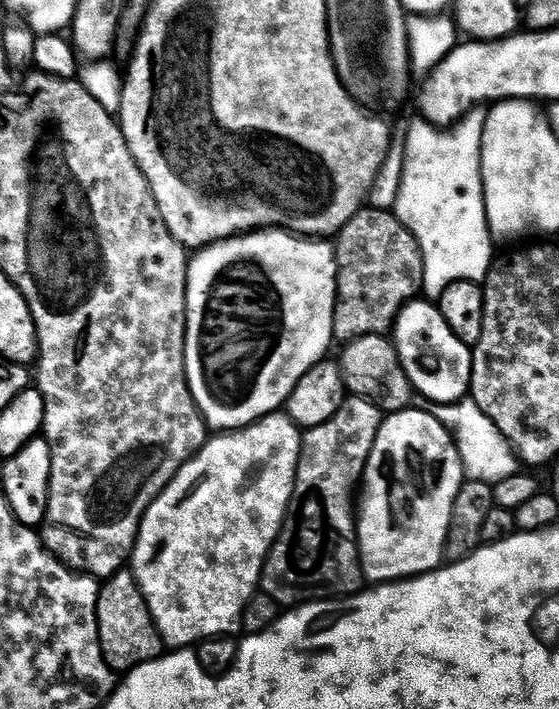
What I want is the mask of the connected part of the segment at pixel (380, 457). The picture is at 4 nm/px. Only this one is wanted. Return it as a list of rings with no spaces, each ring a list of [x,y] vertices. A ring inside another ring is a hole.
[[[409,406],[402,412],[385,415],[384,424],[378,430],[376,441],[370,450],[370,458],[364,466],[362,486],[363,482],[364,497],[360,500],[356,535],[360,542],[360,565],[364,568],[365,581],[395,582],[398,580],[411,580],[413,576],[425,576],[428,572],[434,572],[441,567],[442,561],[446,556],[448,531],[450,530],[450,518],[454,510],[454,502],[458,498],[458,490],[466,482],[464,463],[460,457],[460,452],[456,449],[456,442],[452,438],[452,433],[442,426],[442,422],[438,422],[438,418],[434,418],[431,411],[424,410],[424,412],[419,412],[416,406]]]

